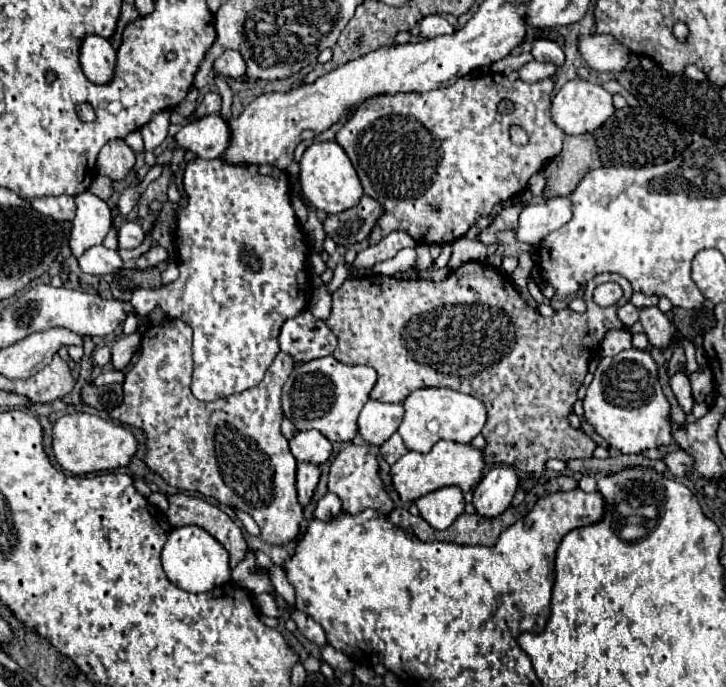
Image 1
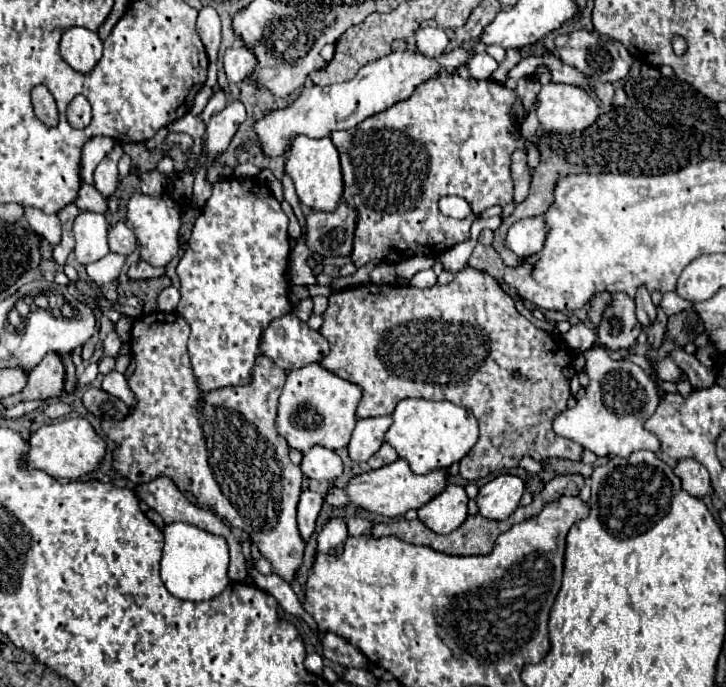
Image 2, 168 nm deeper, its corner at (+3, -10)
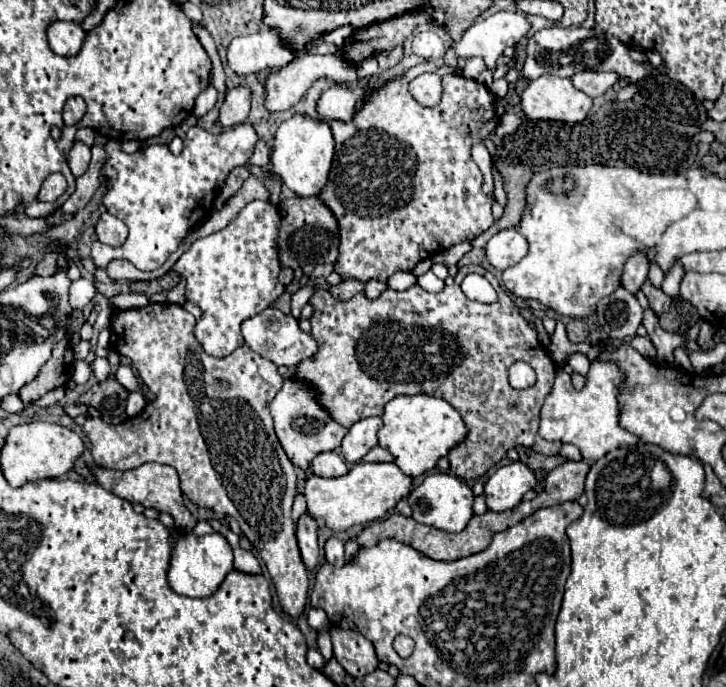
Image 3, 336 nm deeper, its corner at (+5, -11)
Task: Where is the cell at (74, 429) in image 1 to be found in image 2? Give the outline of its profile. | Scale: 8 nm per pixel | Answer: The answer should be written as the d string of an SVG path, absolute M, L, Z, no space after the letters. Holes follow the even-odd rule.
M67 418L55 424L41 426L31 434L27 444L29 444L29 452L21 458L21 468L43 470L53 478L67 478L67 480L77 480L97 470L105 454L105 442L85 418Z

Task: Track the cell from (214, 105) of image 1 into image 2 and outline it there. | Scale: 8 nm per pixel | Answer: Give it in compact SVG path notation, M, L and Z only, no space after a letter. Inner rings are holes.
M217 88L217 90L215 90L215 94L213 94L213 98L209 100L207 108L205 108L205 110L203 110L203 114L201 114L203 122L209 122L209 118L211 118L213 114L221 112L221 110L223 110L225 106L227 106L227 100L225 100L225 94L223 94L223 90L221 90L221 88Z

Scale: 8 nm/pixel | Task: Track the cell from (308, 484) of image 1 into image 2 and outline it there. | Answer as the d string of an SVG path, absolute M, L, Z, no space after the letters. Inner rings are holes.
M305 490L301 494L299 508L297 508L297 524L299 524L299 532L301 532L305 542L311 538L311 534L315 530L315 522L319 518L321 506L323 506L323 496L321 494L311 492L311 490Z

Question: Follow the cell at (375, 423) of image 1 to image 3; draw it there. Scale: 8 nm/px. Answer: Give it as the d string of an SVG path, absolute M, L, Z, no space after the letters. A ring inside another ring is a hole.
M367 417L357 421L341 443L341 453L347 463L359 463L371 447L377 445L377 431L383 427L381 417Z

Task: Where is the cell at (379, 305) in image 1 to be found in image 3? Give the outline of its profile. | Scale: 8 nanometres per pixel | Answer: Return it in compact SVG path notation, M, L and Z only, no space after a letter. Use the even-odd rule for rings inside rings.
M461 267L455 283L439 293L427 293L419 285L413 285L405 291L387 289L377 299L369 299L365 293L357 293L349 301L339 301L329 291L319 289L309 303L315 307L315 313L311 317L311 335L315 337L319 351L311 359L305 359L297 365L295 377L309 381L317 389L319 403L343 427L351 427L365 417L383 415L383 407L397 395L425 393L451 403L469 427L467 439L459 447L449 451L449 461L455 475L465 481L483 477L493 465L507 457L507 451L519 445L533 447L533 451L543 455L559 455L563 443L545 441L539 435L539 411L545 397L551 393L557 365L553 359L549 359L547 349L539 343L537 329L519 315L517 305L501 289L495 275L489 273L485 267ZM469 273L481 273L497 289L499 299L493 305L469 301L463 295L459 285ZM515 361L525 361L535 369L537 383L533 385L533 389L517 391L509 385L507 369Z

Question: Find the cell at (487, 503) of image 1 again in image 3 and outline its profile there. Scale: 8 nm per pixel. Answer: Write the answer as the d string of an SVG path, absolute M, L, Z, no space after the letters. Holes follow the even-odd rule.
M517 461L497 469L485 483L485 503L489 511L507 511L521 503L523 495L535 487L533 471Z

